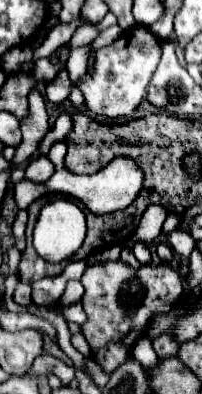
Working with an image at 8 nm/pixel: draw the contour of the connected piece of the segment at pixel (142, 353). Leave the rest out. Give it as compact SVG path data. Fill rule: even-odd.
M147 336L141 338L137 346L133 348L132 355L139 360L145 368L154 370L158 366L159 358L153 349L151 341L152 340Z

